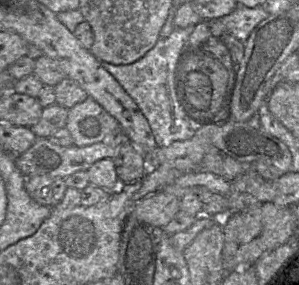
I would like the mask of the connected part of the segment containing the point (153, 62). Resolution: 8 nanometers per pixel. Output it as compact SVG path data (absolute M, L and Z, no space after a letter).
M194 27L174 28L171 34L159 38L157 43L142 58L127 64L113 65L101 62L101 66L114 77L124 91L134 100L146 118L157 147L167 147L175 141L193 137L195 124L185 113L178 100L175 87L175 69L179 54L187 46Z

